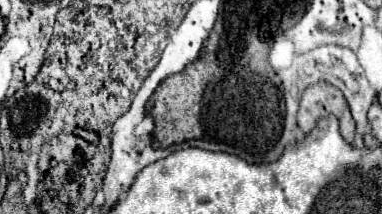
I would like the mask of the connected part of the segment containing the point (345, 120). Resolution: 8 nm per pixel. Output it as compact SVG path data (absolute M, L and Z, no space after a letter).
M317 82L317 84L309 86L301 96L299 114L297 114L299 128L305 134L309 134L311 128L315 126L315 122L327 114L335 114L339 118L343 136L347 138L347 142L353 142L355 140L355 120L351 116L345 96L333 84Z

